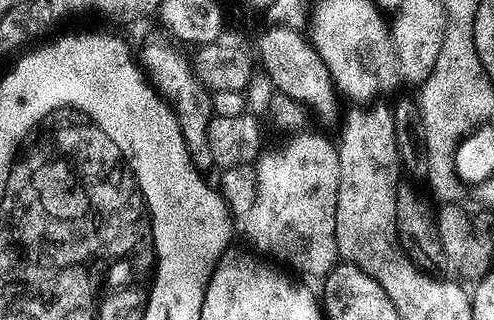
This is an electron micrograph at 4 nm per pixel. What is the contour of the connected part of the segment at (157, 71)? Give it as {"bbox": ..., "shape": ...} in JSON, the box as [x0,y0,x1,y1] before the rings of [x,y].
{"bbox":[138,40,214,174],"shape":[[[156,40],[153,44],[148,44],[138,52],[138,63],[148,83],[155,88],[157,94],[172,108],[172,113],[176,116],[178,126],[182,130],[182,138],[186,142],[186,150],[190,154],[192,164],[201,174],[208,174],[213,171],[214,165],[210,154],[210,138],[208,137],[208,127],[214,115],[212,110],[212,97],[209,89],[196,77],[189,59],[183,56],[176,48],[171,48],[168,44]]]}

